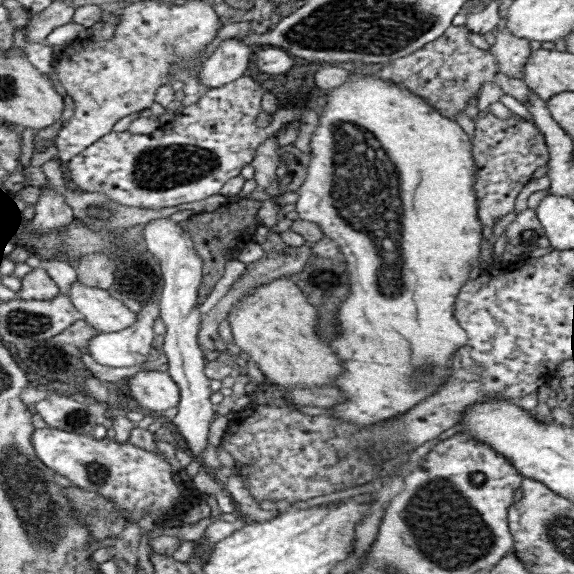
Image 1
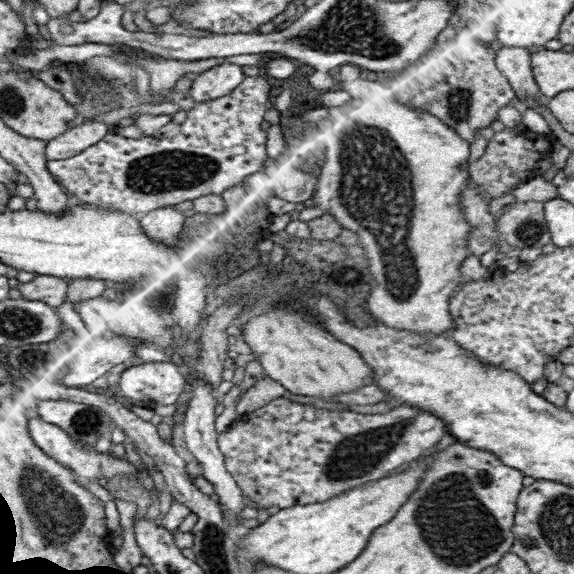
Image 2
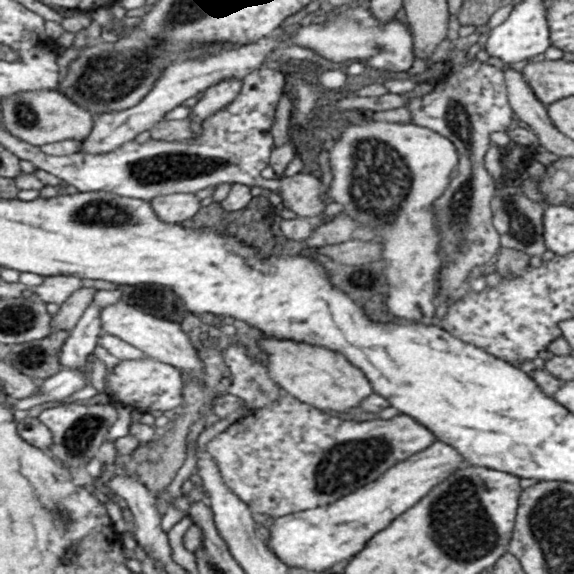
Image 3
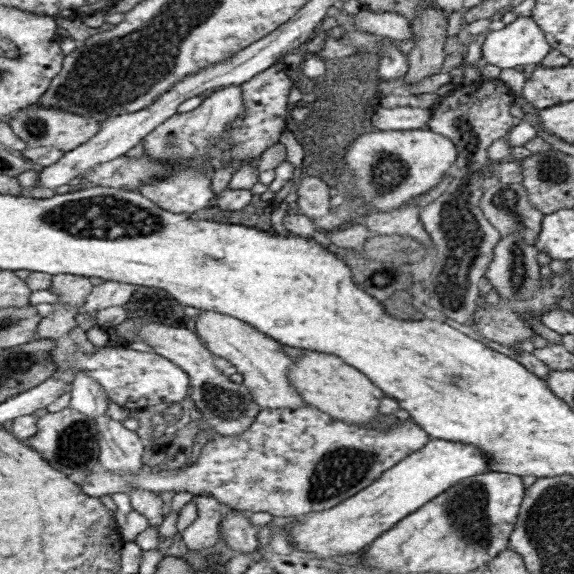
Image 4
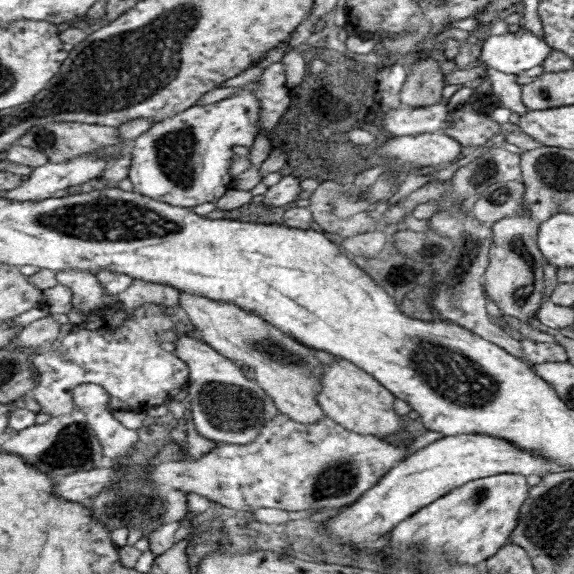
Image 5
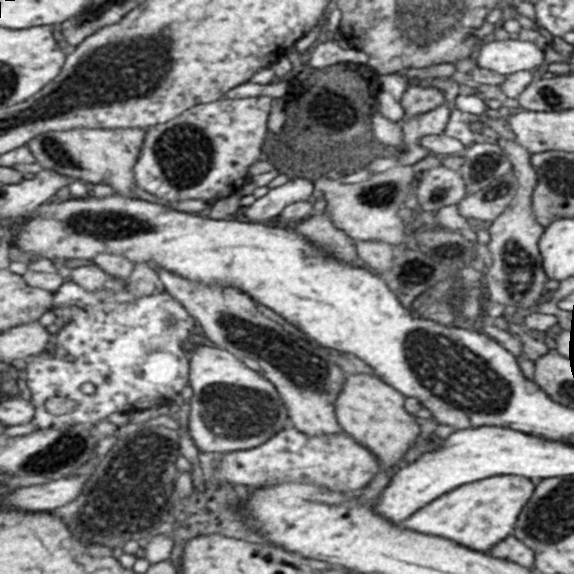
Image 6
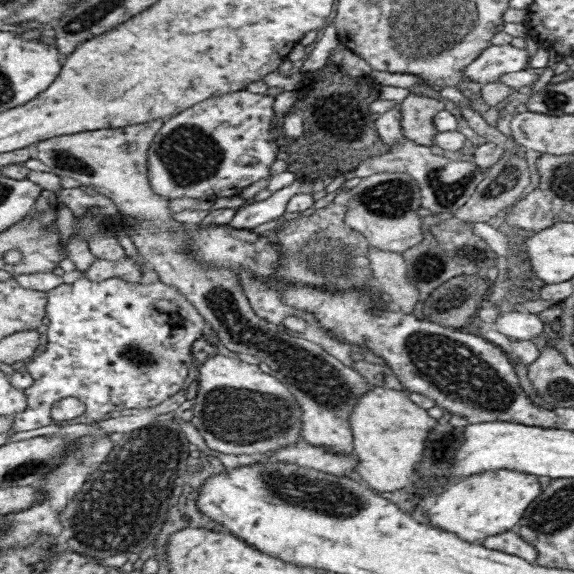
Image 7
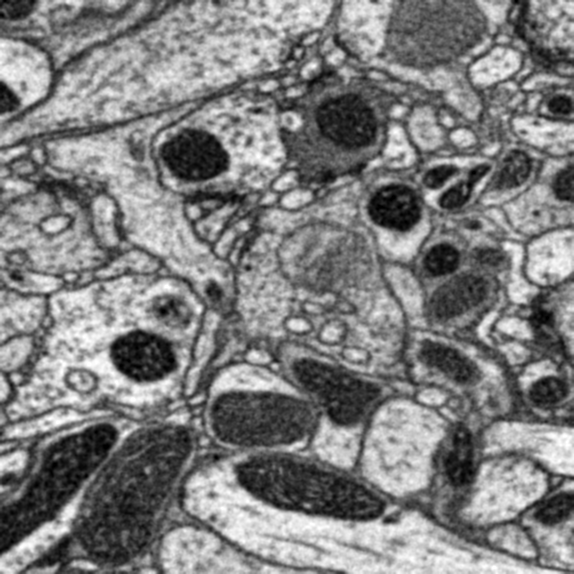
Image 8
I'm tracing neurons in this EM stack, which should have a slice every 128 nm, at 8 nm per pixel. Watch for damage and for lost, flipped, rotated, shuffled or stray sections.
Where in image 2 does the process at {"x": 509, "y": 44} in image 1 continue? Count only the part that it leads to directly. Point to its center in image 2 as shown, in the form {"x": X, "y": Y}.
{"x": 516, "y": 63}

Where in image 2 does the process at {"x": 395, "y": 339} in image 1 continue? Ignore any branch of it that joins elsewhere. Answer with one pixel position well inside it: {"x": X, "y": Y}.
{"x": 394, "y": 175}

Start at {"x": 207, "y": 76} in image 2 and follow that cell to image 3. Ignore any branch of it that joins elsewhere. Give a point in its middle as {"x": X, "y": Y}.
{"x": 215, "y": 98}

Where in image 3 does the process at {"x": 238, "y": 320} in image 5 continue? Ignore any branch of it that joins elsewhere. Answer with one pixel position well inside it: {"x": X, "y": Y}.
{"x": 251, "y": 383}

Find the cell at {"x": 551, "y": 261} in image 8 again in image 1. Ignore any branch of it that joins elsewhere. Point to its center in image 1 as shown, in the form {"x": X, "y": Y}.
{"x": 566, "y": 226}

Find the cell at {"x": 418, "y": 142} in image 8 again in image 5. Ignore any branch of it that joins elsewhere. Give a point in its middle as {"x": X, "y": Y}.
{"x": 425, "y": 85}

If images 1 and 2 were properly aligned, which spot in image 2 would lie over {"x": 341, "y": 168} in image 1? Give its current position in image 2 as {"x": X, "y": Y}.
{"x": 345, "y": 165}

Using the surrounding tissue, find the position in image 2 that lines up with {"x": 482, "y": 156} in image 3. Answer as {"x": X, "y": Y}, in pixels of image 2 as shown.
{"x": 486, "y": 153}

